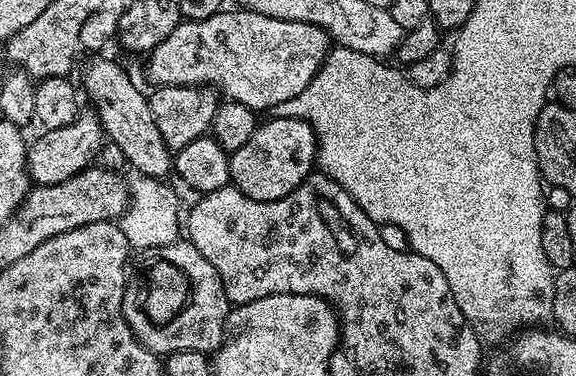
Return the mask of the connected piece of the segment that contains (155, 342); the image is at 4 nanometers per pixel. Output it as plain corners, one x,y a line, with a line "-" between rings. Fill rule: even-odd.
199,251
195,253
195,272
191,272
191,276
195,276
196,300
195,305
191,306
191,328
187,328
187,324
183,324
183,332
187,332
187,340
159,340
159,332
155,332
155,328
147,328
147,324
143,324
140,305
136,301
135,303
131,301
131,298
124,299
123,317
130,329
133,330
137,340
155,355
168,356
177,352
209,354
222,344
231,303
225,294
224,284
217,274
217,270
214,269
211,262
203,264
204,258
205,256
201,255

